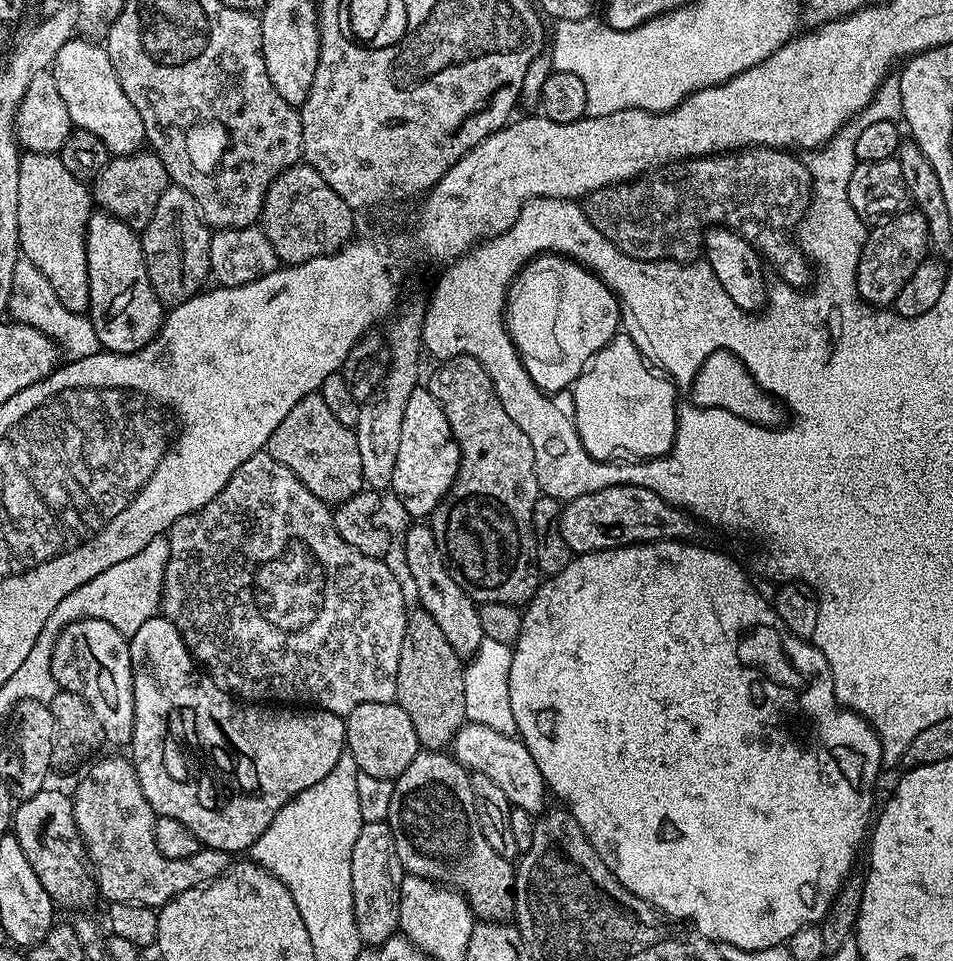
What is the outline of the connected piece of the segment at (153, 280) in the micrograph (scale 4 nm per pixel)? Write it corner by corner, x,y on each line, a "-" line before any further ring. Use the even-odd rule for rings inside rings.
169,183
162,198
158,198
158,206
154,206
154,218
150,218
139,238
146,258
146,274
150,274
150,286
154,286
154,294
161,304
169,309
177,308
205,287
204,279
207,281
210,276
208,263
212,232
192,193

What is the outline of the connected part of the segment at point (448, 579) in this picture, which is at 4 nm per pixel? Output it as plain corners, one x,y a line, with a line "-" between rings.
412,522
409,526
408,533
404,536
404,564
416,583
419,607
428,612
434,622
438,622
442,634
446,634
446,642
454,646
460,657
471,657
485,637
479,618
479,607
476,601
470,598
470,594
466,594
466,590
462,590
462,586
454,582
448,561
441,554
438,542
427,523

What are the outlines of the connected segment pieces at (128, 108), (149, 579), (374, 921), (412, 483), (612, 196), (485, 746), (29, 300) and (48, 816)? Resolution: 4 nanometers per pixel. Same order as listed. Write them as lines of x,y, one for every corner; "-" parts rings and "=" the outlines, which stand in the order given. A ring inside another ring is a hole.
73,38
58,50
51,69
54,83
58,86
58,94
62,94
62,102
66,102
66,114
70,114
73,125
90,130
90,134
98,134
102,142
106,142
109,153
113,157
135,156
145,147
144,123
134,110
134,102
126,98
126,90
122,90
122,82
118,82
118,74
108,57
108,49
103,43
93,42
88,38
=
167,535
156,536
146,547
138,550
134,558
117,562
110,566
110,570
102,570
98,578
90,578
90,582
78,586
78,590
70,590
70,594
58,602
54,614
50,614
49,625
59,630
75,620
105,620
123,636
132,637
149,618
160,612
167,561
=
361,823
350,858
350,886
354,894
354,922
365,945
381,944
397,933
400,926
400,887
405,875
388,823
=
417,386
410,394
406,410
402,417
402,436
399,439
397,462
391,494
400,499
400,504
412,515
412,518
428,518
434,509
444,501
444,495
452,488
460,469
460,447
446,422
446,414
428,392
427,387
=
757,146
702,156
695,160
681,160
643,178
591,192
589,196
583,197
582,207
589,222
599,232
606,234
606,238
610,238
616,248
622,249
635,260
692,262
699,257
696,256
699,252
701,255
706,230
713,226
735,230
741,237
754,242
763,259
767,263
769,260
776,267
783,283
803,289
810,280
810,261
795,243
788,244
783,228
791,229
799,225
804,213
808,211
808,205
812,202
812,176
808,173
807,163
792,155
796,154
779,148
=
465,722
452,739
450,752
465,768
486,774
490,782
502,786
502,794
506,794
511,807
521,808
533,814
545,811
544,799
549,799
550,796
548,786
542,778
542,770
538,770
538,762
530,758
530,750
523,740
516,736
498,734
498,730
490,730
490,726
=
21,258
14,266
14,282
8,312
15,323
29,324
45,332
58,345
61,353
72,360
80,360
83,356
92,356
101,351
98,334
94,334
94,326
87,315
66,310
66,306
58,302
54,286
46,282
46,274
42,274
42,270
38,270
38,266
34,266
26,258
=
46,786
38,794
15,805
11,831
22,846
22,854
26,854
30,866
34,866
38,882
42,882
50,894
53,905
88,910
98,900
96,877
90,867
88,852
84,849
84,839
74,822
71,795
52,787

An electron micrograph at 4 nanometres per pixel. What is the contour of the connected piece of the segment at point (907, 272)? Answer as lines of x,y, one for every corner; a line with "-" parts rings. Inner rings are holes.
901,210
885,219
877,228
869,231
860,261
856,267
856,285
860,297
872,306
888,306
910,282
914,270
923,264
930,252
926,218
920,211

